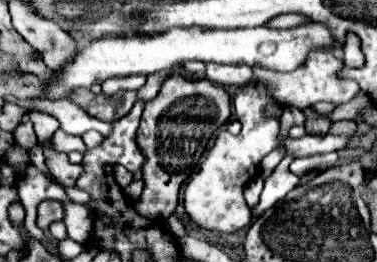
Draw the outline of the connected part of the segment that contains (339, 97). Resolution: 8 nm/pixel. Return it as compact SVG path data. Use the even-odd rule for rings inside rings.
M320 48L320 50L310 52L306 62L302 66L298 66L294 72L276 72L276 70L266 70L262 66L256 66L256 68L252 68L252 72L254 72L252 78L258 84L266 86L268 96L282 106L294 106L300 110L308 108L316 102L332 102L338 106L338 104L350 102L360 92L356 82L344 82L344 80L336 78L336 70L340 70L340 66L342 66L342 62L332 52L328 52L326 48Z

